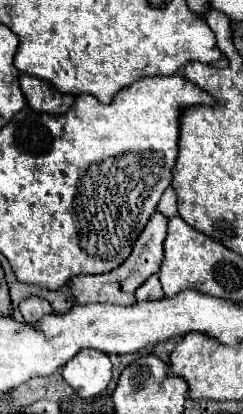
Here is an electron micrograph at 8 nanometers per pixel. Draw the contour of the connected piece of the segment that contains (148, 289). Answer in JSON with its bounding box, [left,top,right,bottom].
[135,275,163,301]

